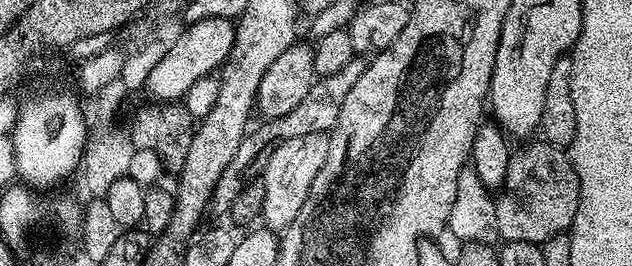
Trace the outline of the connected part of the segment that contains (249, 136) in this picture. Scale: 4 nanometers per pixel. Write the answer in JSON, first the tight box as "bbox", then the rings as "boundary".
{"bbox":[211,59,364,214],"boundary":[[[354,59],[350,63],[346,63],[346,67],[342,67],[342,71],[320,77],[314,81],[310,91],[302,99],[302,103],[299,103],[294,110],[280,118],[265,120],[262,123],[264,125],[258,126],[256,130],[253,128],[251,131],[245,132],[242,143],[238,143],[238,151],[234,151],[234,159],[230,159],[230,163],[226,163],[226,171],[222,171],[222,175],[218,175],[218,183],[212,192],[211,212],[227,214],[228,208],[234,203],[234,195],[238,195],[238,191],[242,191],[242,187],[246,187],[263,174],[265,161],[268,160],[269,154],[284,140],[294,139],[295,136],[307,135],[311,132],[327,134],[331,131],[336,126],[342,99],[346,99],[346,95],[350,95],[350,87],[354,87],[354,83],[358,83],[364,66],[363,60]]]}

